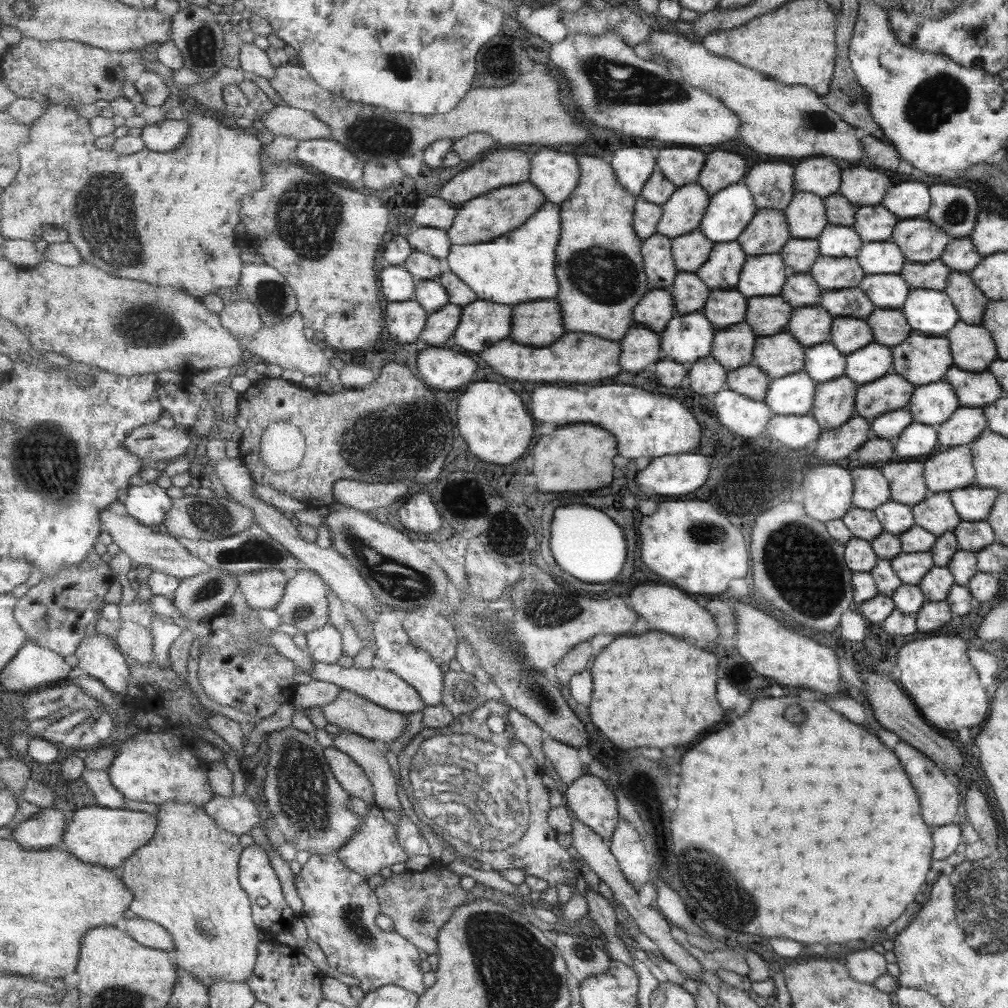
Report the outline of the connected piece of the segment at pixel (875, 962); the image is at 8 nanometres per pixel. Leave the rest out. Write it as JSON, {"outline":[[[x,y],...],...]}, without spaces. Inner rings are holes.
{"outline":[[[868,949],[847,955],[844,967],[855,982],[871,985],[878,976],[886,972],[885,964],[881,954]]]}

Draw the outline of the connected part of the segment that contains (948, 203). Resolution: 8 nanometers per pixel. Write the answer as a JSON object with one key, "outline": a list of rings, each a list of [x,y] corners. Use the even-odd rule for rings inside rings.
{"outline":[[[931,186],[930,195],[933,205],[927,213],[927,221],[946,231],[951,238],[969,237],[975,226],[977,200],[971,190],[961,186]]]}

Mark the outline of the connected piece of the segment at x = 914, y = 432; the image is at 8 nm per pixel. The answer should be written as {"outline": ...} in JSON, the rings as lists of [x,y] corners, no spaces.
{"outline":[[[911,422],[899,437],[892,441],[897,456],[907,459],[907,456],[928,454],[937,446],[938,432],[931,426]]]}

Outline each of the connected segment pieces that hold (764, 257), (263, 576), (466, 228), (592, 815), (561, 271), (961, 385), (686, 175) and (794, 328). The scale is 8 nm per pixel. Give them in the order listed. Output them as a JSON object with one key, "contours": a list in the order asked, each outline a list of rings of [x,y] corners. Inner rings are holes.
{"contours":[[[[779,253],[746,255],[746,262],[742,266],[737,289],[742,295],[746,295],[747,299],[779,295],[782,292],[782,286],[786,284],[786,278],[792,273],[793,270],[787,268],[786,263],[783,262],[782,255]]],[[[279,570],[257,571],[238,578],[240,592],[253,610],[275,609],[283,600],[290,579]]],[[[531,182],[493,190],[491,194],[475,198],[461,208],[455,224],[448,230],[451,242],[453,245],[472,245],[502,237],[504,234],[518,229],[519,226],[523,226],[533,214],[537,214],[541,210],[541,206],[547,201],[545,194]]],[[[584,774],[570,785],[566,802],[573,815],[604,839],[614,838],[621,821],[619,802],[608,784],[599,777]]],[[[583,156],[579,158],[579,164],[583,168],[583,178],[580,178],[578,189],[572,197],[561,204],[565,232],[559,244],[557,278],[561,284],[559,300],[565,312],[565,326],[573,332],[599,334],[601,338],[621,342],[635,325],[636,306],[655,288],[646,273],[646,262],[642,253],[645,240],[637,234],[634,227],[638,197],[619,182],[614,166],[603,158]],[[591,274],[595,274],[597,280],[591,280]],[[599,278],[603,278],[605,282],[599,284]]],[[[955,366],[947,369],[943,381],[954,387],[958,403],[962,407],[985,407],[995,400],[1006,396],[997,382],[996,376],[989,371],[967,372]]],[[[667,148],[657,157],[658,168],[679,188],[698,182],[708,155],[693,148]]],[[[821,305],[795,307],[787,322],[785,332],[806,347],[827,343],[833,316]]]]}

